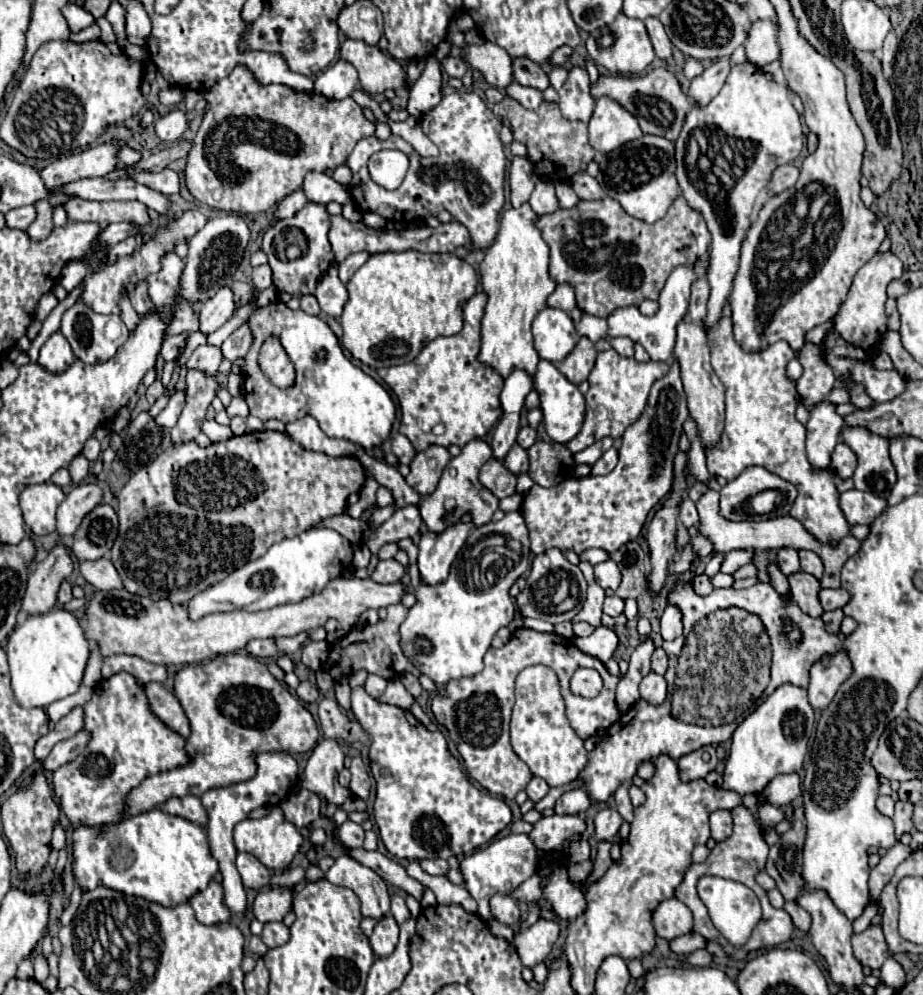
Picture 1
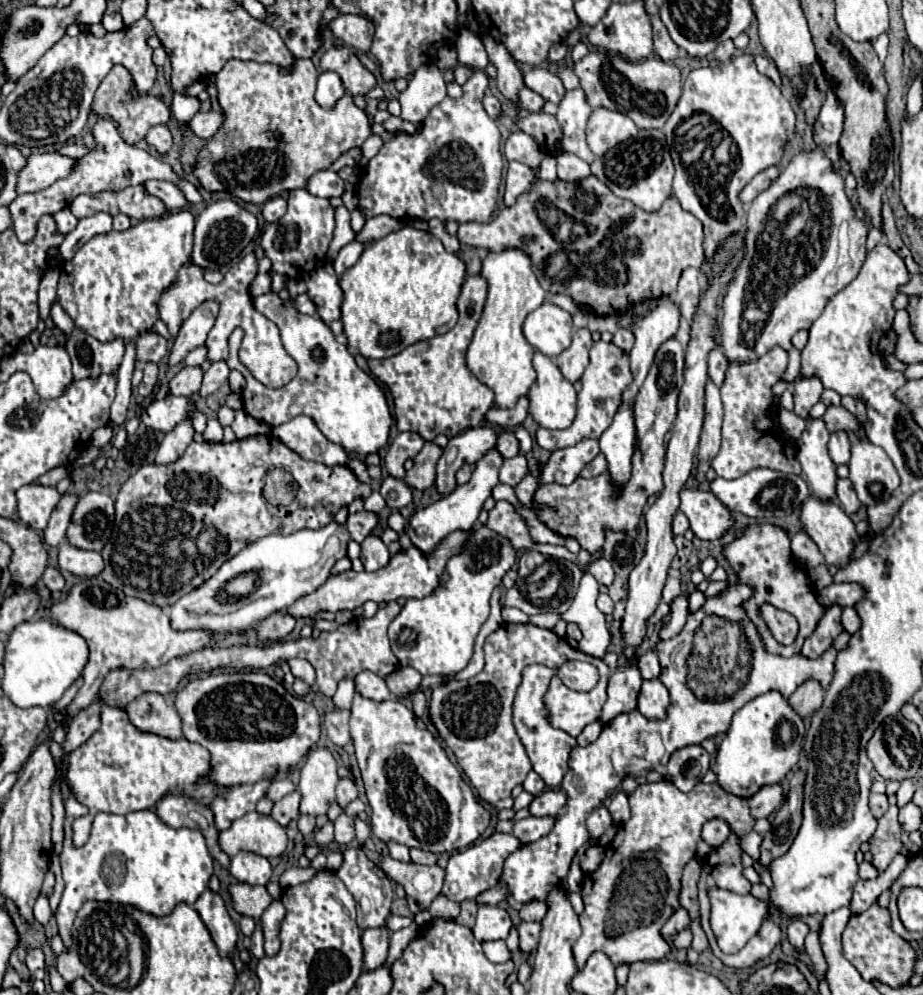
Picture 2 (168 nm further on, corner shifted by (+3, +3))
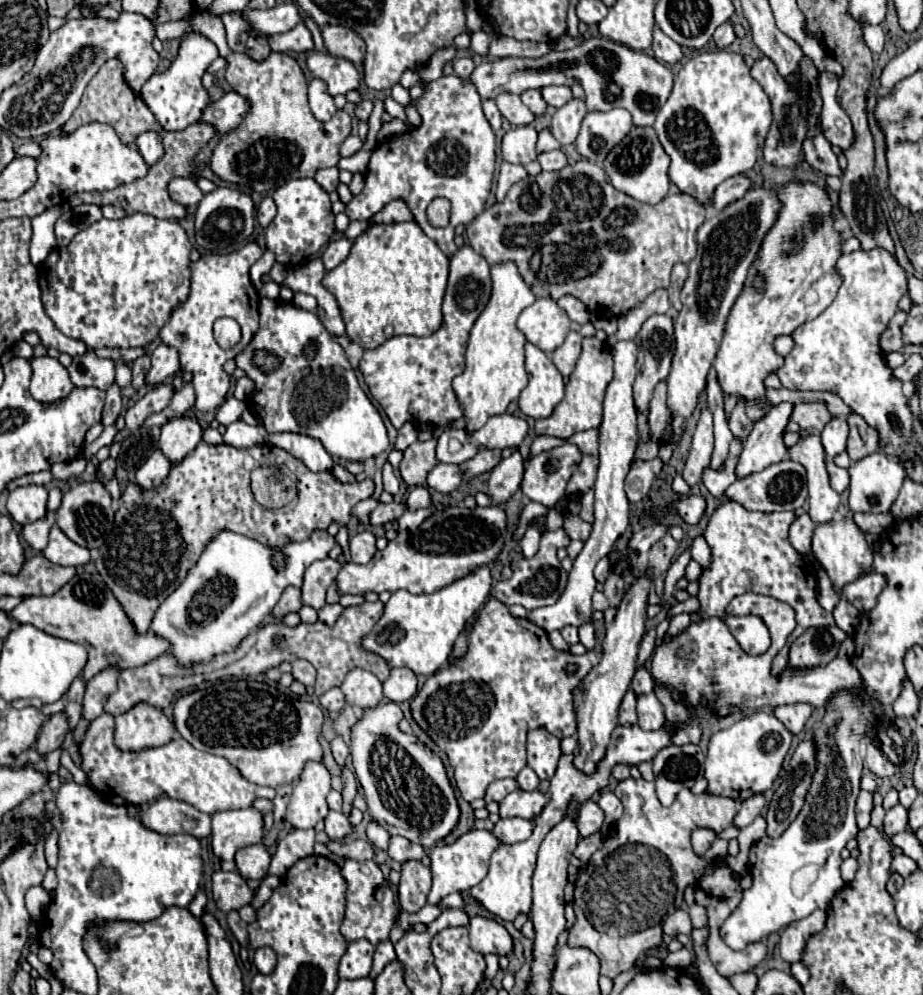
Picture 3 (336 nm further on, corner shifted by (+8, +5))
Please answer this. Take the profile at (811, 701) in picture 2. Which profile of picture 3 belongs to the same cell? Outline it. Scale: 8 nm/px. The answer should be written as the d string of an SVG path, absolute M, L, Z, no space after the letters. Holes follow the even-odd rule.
M807 703L781 705L781 707L775 707L775 709L773 709L775 717L777 717L781 723L785 723L785 727L787 727L793 735L799 733L799 731L805 727L807 719L811 717L811 711L813 711L813 707L807 705Z

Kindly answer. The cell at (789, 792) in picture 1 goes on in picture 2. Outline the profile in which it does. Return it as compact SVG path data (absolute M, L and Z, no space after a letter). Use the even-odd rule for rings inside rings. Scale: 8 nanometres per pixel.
M780 785L762 787L754 797L748 799L748 803L750 803L750 811L754 819L768 817L774 809L782 805L782 787Z

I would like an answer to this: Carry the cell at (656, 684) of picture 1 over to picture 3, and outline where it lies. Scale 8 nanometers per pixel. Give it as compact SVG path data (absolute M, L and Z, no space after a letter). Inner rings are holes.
M655 691L637 697L637 717L637 723L643 731L655 731L665 723L665 709Z

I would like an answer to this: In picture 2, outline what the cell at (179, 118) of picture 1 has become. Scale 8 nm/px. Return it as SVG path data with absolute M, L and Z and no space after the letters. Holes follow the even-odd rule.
M156 125L148 131L146 135L146 141L150 147L154 147L158 151L158 155L164 155L170 151L172 147L172 135L170 135L170 129L166 125Z

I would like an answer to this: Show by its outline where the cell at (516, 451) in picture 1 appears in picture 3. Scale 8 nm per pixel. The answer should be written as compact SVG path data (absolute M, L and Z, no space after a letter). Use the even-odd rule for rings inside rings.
M513 453L511 457L503 459L489 477L489 493L495 503L505 503L521 485L523 479L523 457Z

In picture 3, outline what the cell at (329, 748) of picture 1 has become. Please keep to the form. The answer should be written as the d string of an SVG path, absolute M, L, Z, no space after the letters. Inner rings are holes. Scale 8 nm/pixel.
M309 761L295 783L289 807L287 821L295 829L311 829L317 821L327 817L327 793L331 791L331 775L323 761Z

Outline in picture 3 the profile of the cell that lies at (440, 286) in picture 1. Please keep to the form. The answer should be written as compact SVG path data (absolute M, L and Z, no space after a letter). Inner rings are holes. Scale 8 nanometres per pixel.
M409 221L369 227L369 231L365 231L353 241L349 257L339 267L327 271L323 285L335 295L339 303L347 327L347 337L363 349L375 349L395 335L427 337L441 327L441 303L447 287L447 275L449 257L437 247L433 239L423 233L423 229L415 221Z

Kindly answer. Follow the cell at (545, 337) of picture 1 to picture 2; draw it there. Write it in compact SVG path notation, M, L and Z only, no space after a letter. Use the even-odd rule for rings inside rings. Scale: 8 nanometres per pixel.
M546 301L526 317L522 331L536 351L548 357L558 357L570 347L574 325L568 311Z

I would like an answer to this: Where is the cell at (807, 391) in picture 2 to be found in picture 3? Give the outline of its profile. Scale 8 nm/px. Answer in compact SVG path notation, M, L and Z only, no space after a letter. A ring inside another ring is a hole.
M787 401L779 403L771 407L767 417L755 423L739 457L737 477L747 477L755 471L763 471L765 467L785 459L787 447L783 443L783 433L789 423L793 407L795 405Z

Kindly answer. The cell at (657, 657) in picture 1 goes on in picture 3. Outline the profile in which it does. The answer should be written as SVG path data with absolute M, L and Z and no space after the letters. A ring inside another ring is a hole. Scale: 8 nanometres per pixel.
M639 667L639 669L635 671L635 677L633 677L633 681L631 681L631 689L633 689L637 695L641 695L641 693L651 693L651 691L655 689L655 681L653 681L651 673L649 673L645 667Z

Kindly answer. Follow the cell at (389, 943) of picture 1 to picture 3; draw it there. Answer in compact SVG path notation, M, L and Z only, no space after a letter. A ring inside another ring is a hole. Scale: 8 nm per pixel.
M371 941L349 943L349 949L339 963L339 977L341 979L367 977L373 965L373 953L375 953L375 945L371 945Z

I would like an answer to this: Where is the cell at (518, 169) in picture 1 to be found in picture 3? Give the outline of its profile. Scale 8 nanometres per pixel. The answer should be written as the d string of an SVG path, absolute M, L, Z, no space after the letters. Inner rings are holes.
M503 161L499 169L499 177L497 177L497 201L503 201L511 185L515 185L517 181L525 177L527 177L527 171L523 165L513 165L513 163Z

